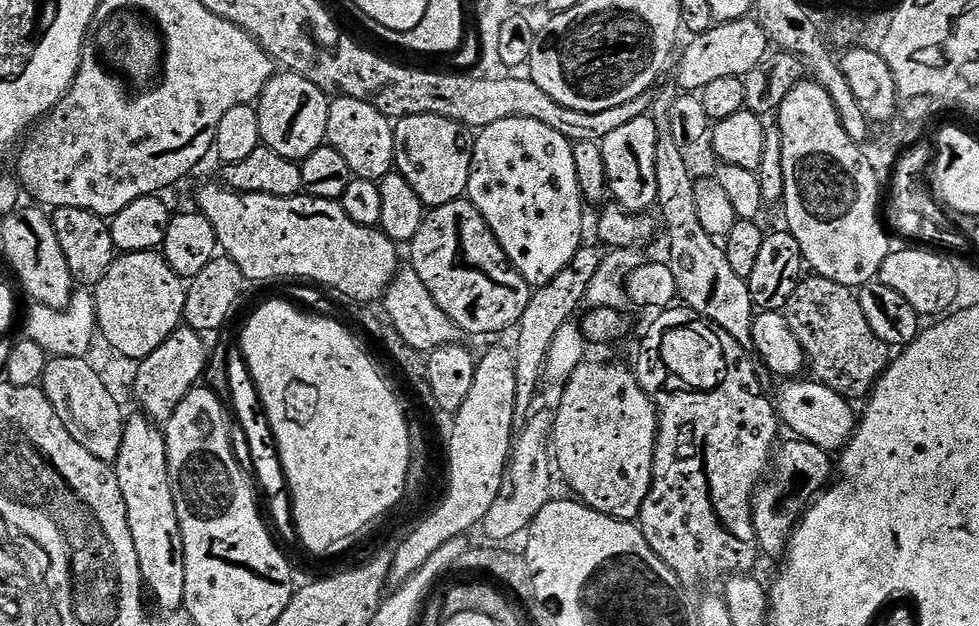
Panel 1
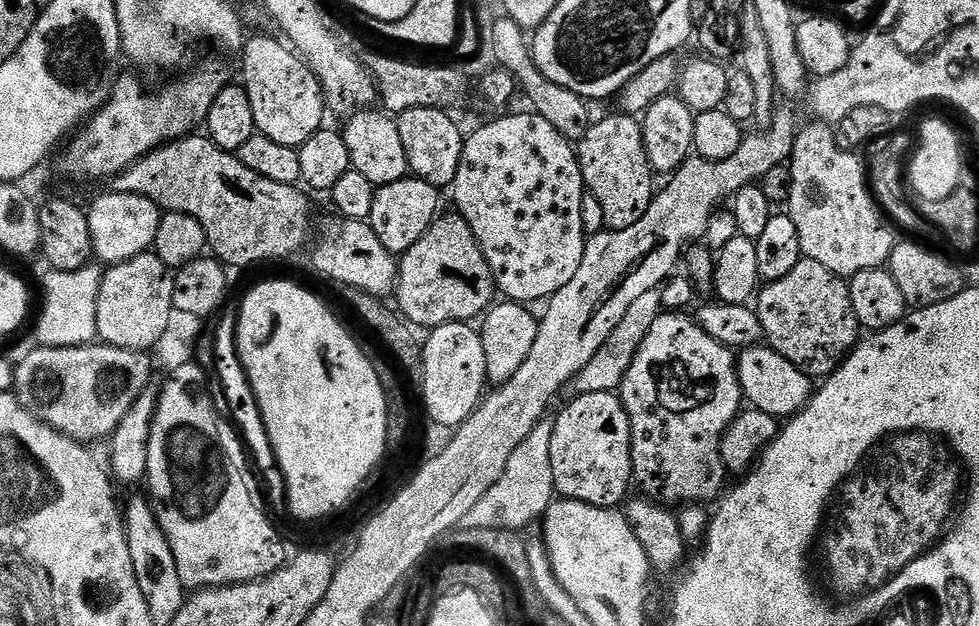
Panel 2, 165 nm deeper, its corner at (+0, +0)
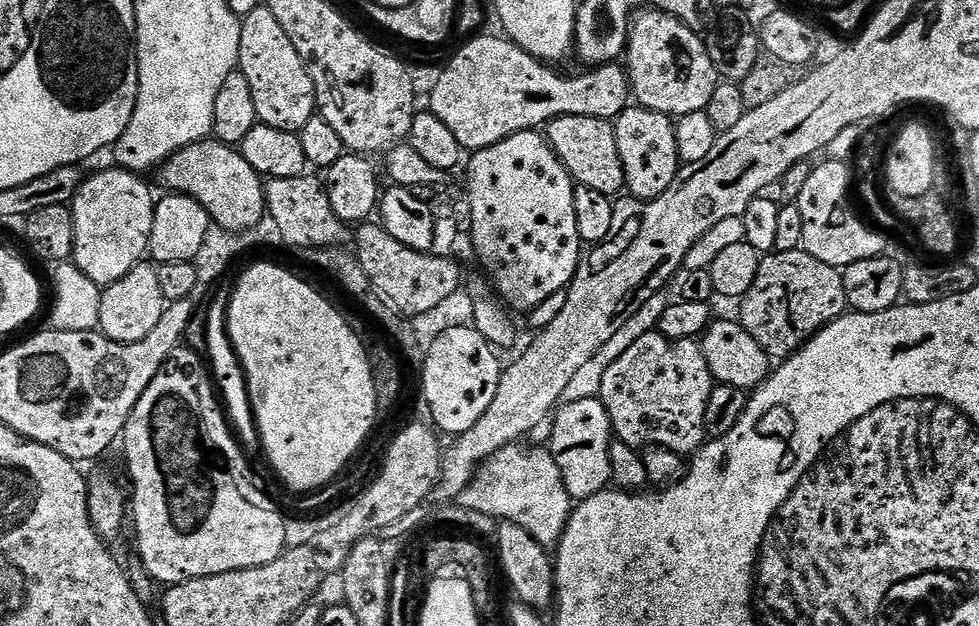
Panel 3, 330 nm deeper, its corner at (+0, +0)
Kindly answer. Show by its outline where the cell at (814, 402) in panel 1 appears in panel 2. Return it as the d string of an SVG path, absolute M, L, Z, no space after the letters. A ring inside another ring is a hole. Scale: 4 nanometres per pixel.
M767 346L745 348L736 356L736 373L743 399L749 405L777 418L791 418L808 405L814 391L813 377L786 362L782 354Z

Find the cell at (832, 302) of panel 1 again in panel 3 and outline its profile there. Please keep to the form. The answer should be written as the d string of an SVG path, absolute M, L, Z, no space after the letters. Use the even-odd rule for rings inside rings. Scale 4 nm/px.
M773 252L758 266L754 286L739 301L739 324L762 346L769 357L783 362L800 351L816 333L849 311L844 273L826 262L818 262L809 252Z

